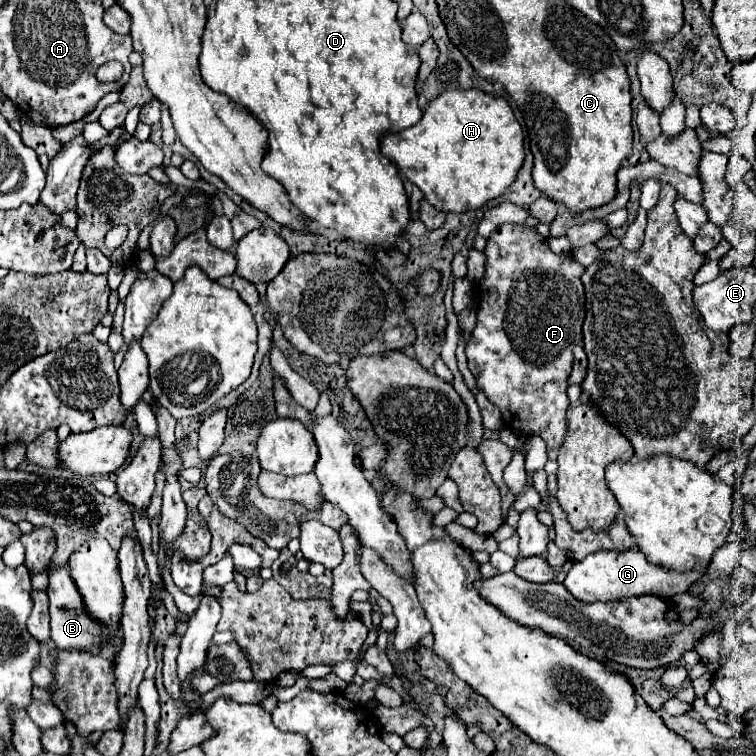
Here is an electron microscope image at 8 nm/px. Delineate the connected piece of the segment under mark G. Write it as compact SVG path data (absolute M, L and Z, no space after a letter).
M630 549L624 553L592 553L582 561L576 561L570 571L566 573L564 587L582 603L596 603L596 601L618 601L624 597L638 597L638 595L658 595L662 599L672 597L676 593L684 593L690 583L702 577L702 571L692 571L692 575L668 575L662 567L652 567L640 555L638 549Z

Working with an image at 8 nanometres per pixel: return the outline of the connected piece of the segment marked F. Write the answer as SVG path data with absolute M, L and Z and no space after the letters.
M500 225L498 231L494 231L488 239L488 245L484 249L486 253L486 273L484 277L480 279L480 283L474 287L476 291L476 301L478 301L478 323L472 331L472 337L470 341L466 343L466 357L468 357L468 369L474 373L476 381L478 381L478 387L486 393L486 397L490 399L490 403L494 403L500 413L502 413L502 419L506 423L506 427L510 427L512 431L524 435L524 437L530 437L530 435L538 435L544 439L548 451L552 449L558 449L562 445L562 439L564 439L564 431L566 431L566 411L568 411L568 397L566 397L566 379L570 375L570 369L572 369L572 349L574 345L582 343L582 321L584 321L584 285L582 285L582 273L584 273L584 267L572 257L572 255L556 255L550 251L548 243L544 237L536 235L534 229L526 227L526 225Z

